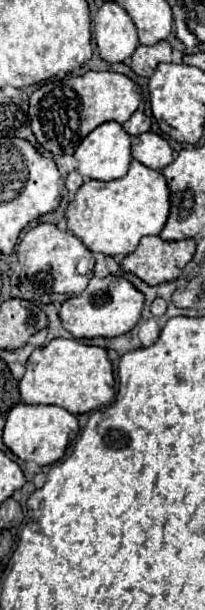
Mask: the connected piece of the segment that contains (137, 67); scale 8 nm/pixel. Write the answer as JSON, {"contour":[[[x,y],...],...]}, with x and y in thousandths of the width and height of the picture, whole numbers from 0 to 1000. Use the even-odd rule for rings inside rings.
{"contour":[[[805,66],[766,69],[746,75],[668,75],[668,82],[649,85],[639,98],[649,98],[639,115],[668,125],[727,128],[746,121],[746,115],[766,111],[766,105],[834,102],[834,75]]]}

